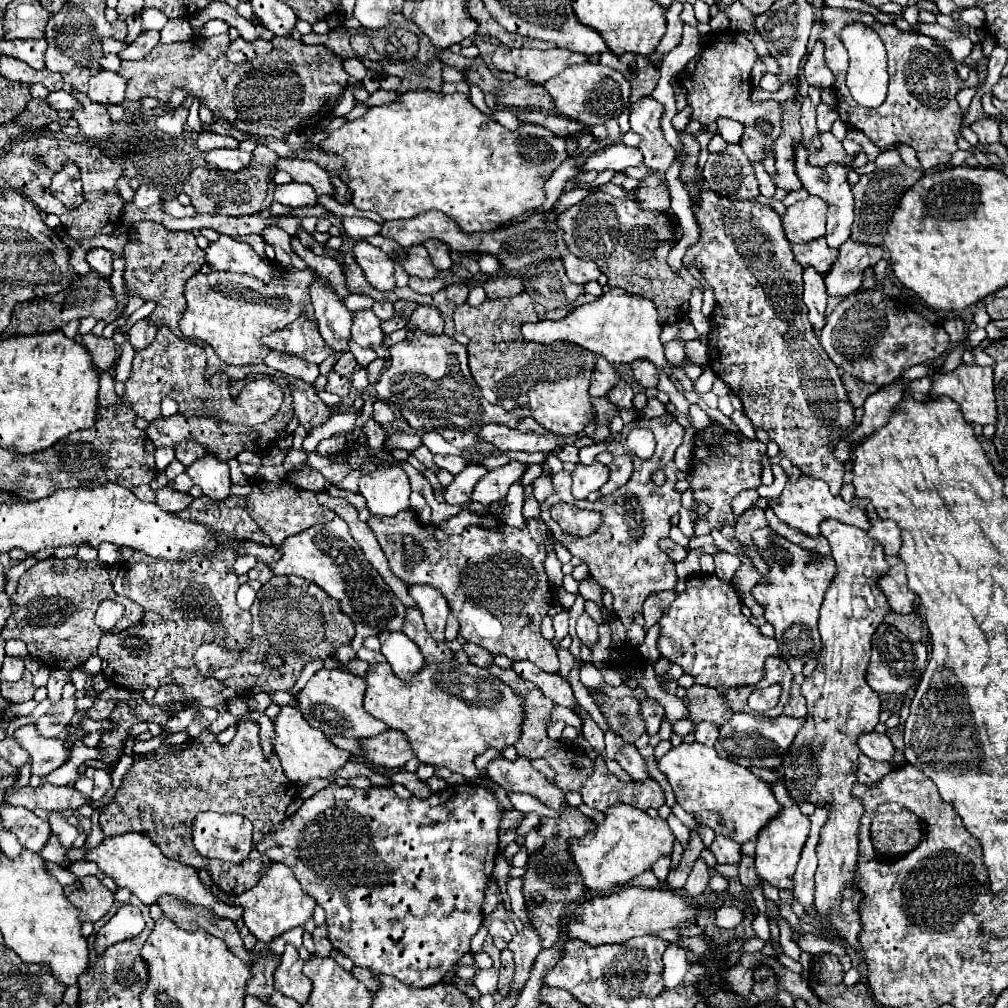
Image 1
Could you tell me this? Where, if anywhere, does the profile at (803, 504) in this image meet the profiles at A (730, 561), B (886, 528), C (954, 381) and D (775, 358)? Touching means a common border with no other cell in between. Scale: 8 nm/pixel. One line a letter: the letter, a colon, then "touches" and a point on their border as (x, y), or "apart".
A: apart
B: touches (867, 518)
C: apart
D: touches (821, 480)

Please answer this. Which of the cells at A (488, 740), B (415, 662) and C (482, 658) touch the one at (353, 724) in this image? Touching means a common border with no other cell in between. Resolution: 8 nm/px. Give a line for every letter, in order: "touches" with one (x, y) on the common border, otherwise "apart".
A: touches (369, 712)
B: apart
C: apart

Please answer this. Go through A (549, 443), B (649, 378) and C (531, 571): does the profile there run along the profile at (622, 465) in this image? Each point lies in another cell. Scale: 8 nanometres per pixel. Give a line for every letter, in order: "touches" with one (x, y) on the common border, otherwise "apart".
A: apart
B: apart
C: apart

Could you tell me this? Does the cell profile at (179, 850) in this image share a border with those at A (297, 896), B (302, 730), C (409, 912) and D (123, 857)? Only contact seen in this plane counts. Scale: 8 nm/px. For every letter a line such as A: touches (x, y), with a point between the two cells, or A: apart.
A: touches (253, 883)
B: touches (283, 771)
C: touches (271, 829)
D: touches (155, 846)

